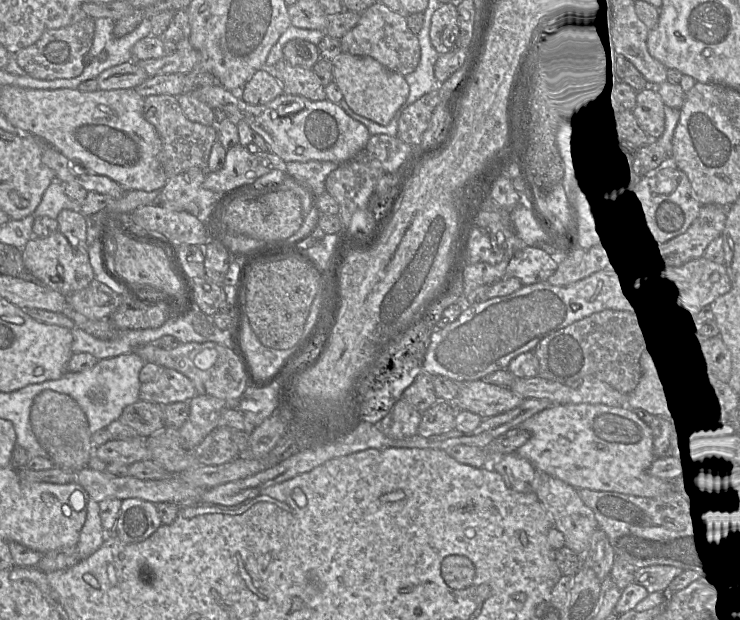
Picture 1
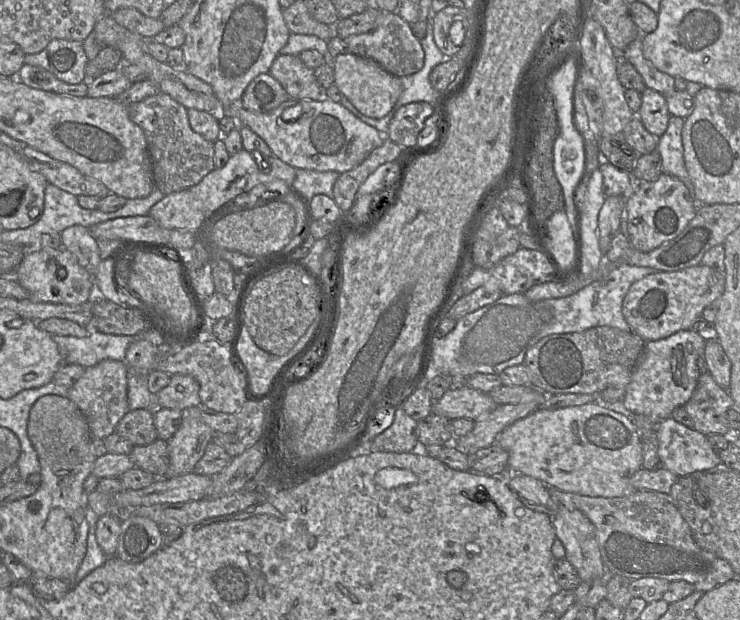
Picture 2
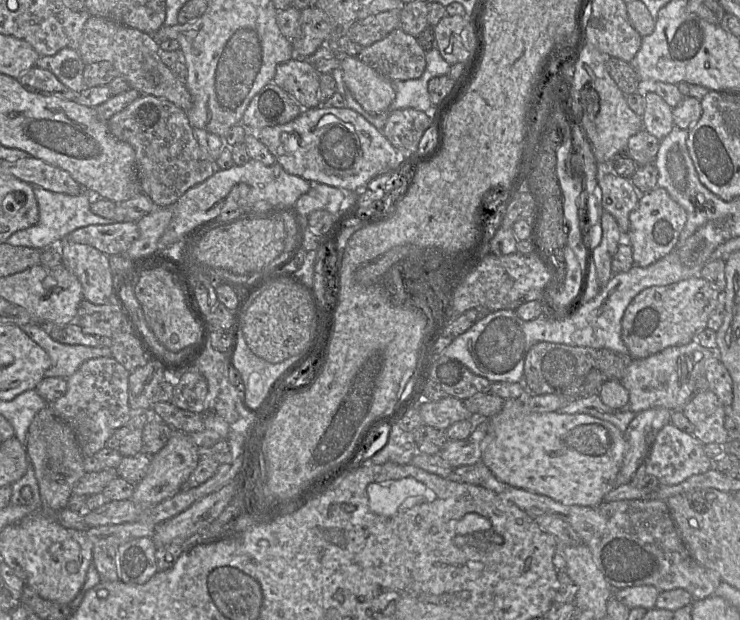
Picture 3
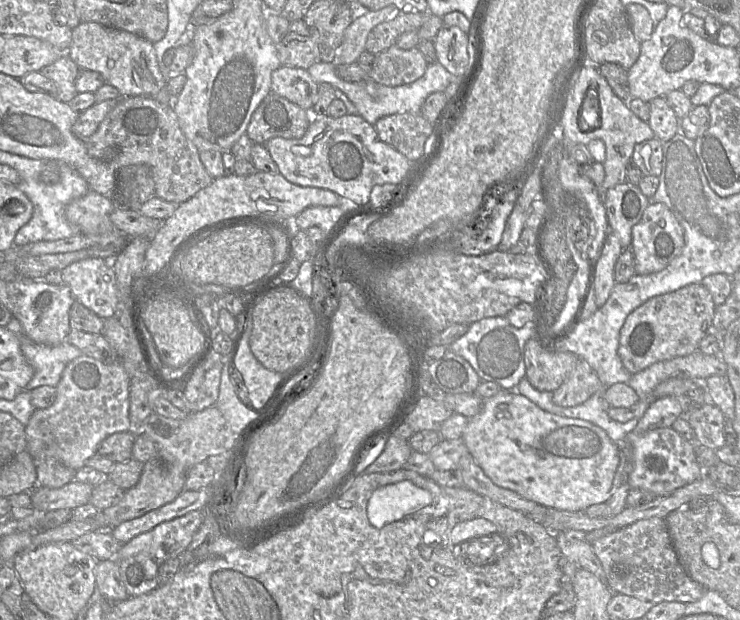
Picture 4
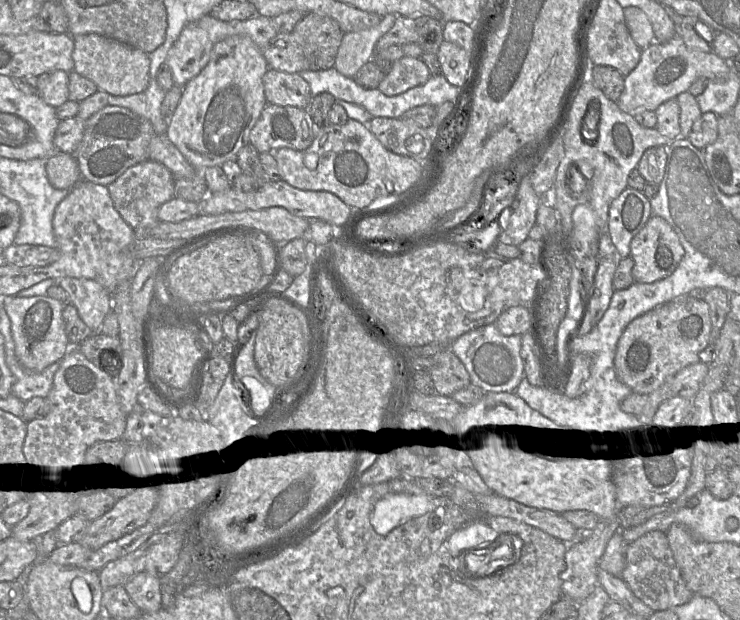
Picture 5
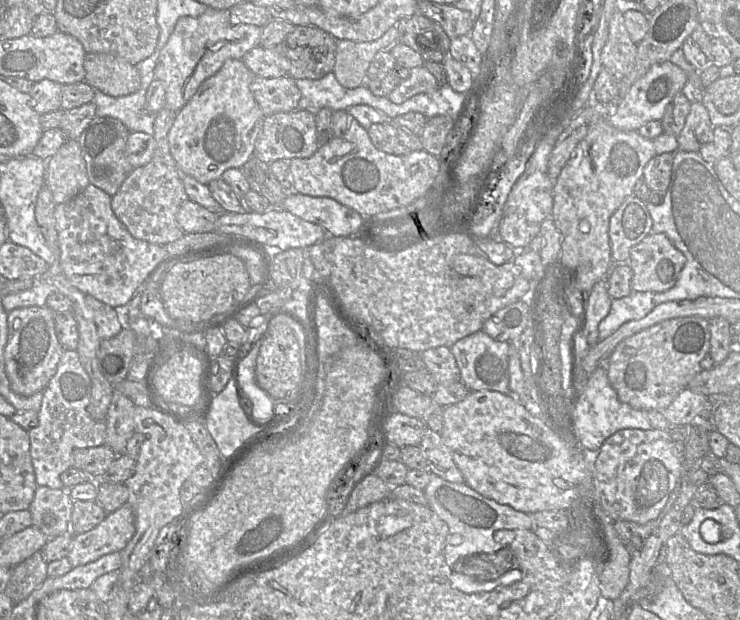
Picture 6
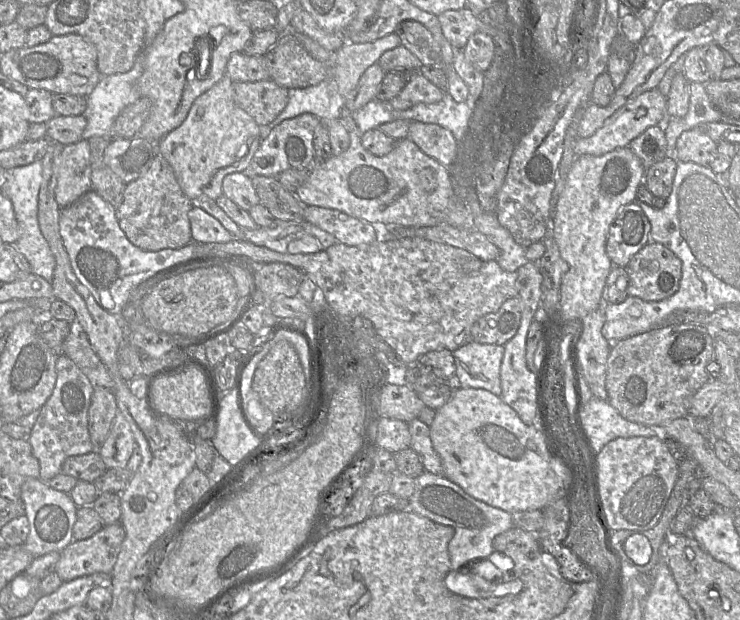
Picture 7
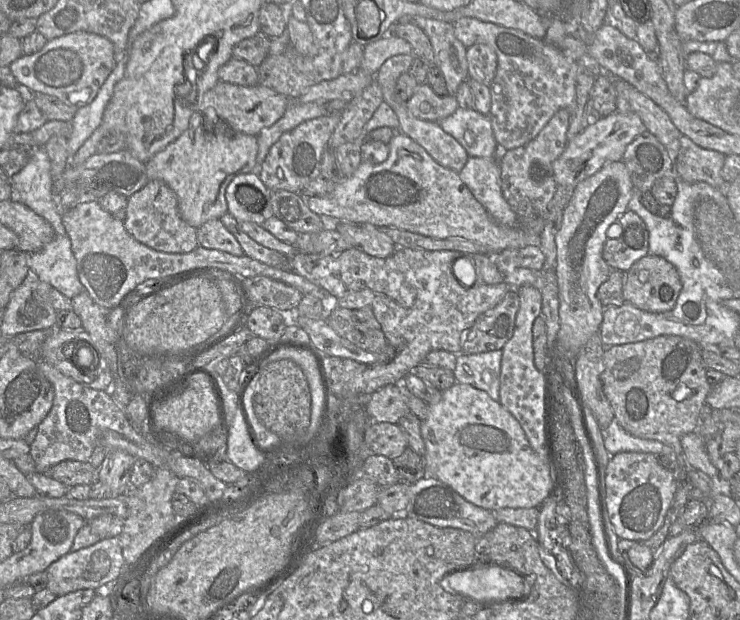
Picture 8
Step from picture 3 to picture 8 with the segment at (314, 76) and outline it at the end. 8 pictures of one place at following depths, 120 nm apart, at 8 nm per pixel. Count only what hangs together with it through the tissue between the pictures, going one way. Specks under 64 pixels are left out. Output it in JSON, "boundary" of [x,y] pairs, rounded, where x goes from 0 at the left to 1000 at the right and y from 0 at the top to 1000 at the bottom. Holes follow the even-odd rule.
{"boundary":[[[296,131],[276,152],[270,181],[288,174],[295,190],[315,213],[349,219],[355,206],[365,205],[384,185],[391,165],[389,156],[350,135],[334,140]]]}

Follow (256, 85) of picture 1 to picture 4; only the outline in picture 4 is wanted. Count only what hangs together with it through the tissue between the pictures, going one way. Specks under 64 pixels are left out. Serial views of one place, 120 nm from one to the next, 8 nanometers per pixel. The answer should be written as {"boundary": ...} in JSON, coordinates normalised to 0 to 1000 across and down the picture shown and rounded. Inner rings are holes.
{"boundary":[[[366,147],[342,181],[332,216],[349,232],[370,221],[404,224],[412,218],[419,195],[419,179]]]}

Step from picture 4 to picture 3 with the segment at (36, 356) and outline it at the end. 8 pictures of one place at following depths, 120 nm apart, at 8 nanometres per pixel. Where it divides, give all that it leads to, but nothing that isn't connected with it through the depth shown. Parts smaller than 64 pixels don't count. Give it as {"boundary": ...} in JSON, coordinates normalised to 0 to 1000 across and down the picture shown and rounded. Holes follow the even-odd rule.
{"boundary":[[[53,523],[32,524],[30,531],[68,574],[69,590],[61,600],[61,608],[85,608],[91,611],[118,581],[151,576],[146,558],[92,556],[74,550]]]}

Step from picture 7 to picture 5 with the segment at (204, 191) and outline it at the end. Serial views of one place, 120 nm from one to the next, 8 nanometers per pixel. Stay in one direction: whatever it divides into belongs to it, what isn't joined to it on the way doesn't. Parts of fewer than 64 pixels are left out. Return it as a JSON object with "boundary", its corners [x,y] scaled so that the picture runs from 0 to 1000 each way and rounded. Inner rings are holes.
{"boundary":[[[315,56],[289,73],[280,105],[247,139],[223,218],[264,273],[299,268],[308,258],[318,258],[322,244],[336,231],[338,211],[362,168],[355,137],[355,124],[362,111],[354,81],[336,60]]]}

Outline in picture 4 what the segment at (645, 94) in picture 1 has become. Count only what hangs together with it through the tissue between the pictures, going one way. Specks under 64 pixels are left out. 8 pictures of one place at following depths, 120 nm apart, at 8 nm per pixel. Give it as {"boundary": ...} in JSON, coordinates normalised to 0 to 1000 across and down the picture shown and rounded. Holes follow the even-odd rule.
{"boundary":[[[886,156],[876,166],[878,189],[874,198],[889,226],[897,231],[908,224],[915,215],[923,216],[919,192],[914,189],[899,156]]]}

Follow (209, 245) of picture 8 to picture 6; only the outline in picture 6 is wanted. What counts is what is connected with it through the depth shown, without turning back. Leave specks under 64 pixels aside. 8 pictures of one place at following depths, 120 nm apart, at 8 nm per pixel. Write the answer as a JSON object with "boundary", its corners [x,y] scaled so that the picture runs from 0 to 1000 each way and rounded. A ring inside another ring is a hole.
{"boundary":[[[253,321],[245,329],[238,347],[238,355],[250,376],[277,376],[289,371],[293,347]]]}

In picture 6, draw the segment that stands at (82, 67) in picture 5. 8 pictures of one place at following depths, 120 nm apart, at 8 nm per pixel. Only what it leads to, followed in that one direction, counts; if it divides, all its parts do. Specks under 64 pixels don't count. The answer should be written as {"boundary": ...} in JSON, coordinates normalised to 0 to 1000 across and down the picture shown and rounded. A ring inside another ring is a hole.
{"boundary":[[[116,85],[114,110],[114,131],[147,155],[170,155],[191,137],[184,105],[151,87]]]}

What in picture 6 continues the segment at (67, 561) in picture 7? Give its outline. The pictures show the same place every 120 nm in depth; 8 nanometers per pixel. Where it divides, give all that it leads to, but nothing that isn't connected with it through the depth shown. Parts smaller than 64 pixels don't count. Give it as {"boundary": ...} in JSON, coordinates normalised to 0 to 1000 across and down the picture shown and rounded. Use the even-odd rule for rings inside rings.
{"boundary":[[[170,810],[130,850],[101,861],[92,902],[99,916],[127,906],[139,895],[165,889],[182,861],[182,831]]]}

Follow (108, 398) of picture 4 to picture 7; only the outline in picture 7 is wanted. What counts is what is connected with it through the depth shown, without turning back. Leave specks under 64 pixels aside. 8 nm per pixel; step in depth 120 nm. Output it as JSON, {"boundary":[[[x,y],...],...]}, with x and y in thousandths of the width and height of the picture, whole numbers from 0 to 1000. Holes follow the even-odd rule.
{"boundary":[[[86,571],[77,577],[76,600],[72,632],[54,660],[39,708],[43,731],[53,744],[54,773],[59,777],[82,763],[91,739],[123,731],[127,724],[119,694],[119,661],[127,624],[107,592]]]}

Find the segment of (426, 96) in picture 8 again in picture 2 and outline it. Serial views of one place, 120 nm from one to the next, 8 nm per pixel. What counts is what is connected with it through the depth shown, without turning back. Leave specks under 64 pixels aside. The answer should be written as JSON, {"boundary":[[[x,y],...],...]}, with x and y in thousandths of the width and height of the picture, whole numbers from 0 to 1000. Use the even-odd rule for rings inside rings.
{"boundary":[[[516,19],[505,48],[476,56],[465,65],[472,85],[505,97],[524,118],[536,124],[557,121],[568,115],[573,105],[569,66],[559,58],[555,40],[535,19]]]}

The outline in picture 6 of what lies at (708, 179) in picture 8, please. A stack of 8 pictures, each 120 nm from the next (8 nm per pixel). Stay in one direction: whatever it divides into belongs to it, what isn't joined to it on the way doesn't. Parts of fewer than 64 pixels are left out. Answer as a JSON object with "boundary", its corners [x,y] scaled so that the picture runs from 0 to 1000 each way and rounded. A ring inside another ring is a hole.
{"boundary":[[[946,163],[934,165],[932,181],[915,226],[918,240],[930,245],[943,245],[949,232],[964,227],[964,203]]]}

